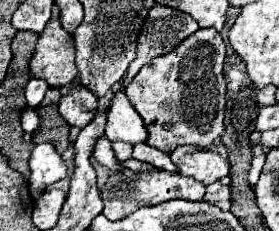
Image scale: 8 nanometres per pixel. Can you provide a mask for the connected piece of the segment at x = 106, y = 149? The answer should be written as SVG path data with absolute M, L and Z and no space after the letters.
M106 137L100 139L100 143L96 143L94 159L96 159L100 165L112 169L112 171L124 171L124 165L116 159L116 155L114 155L114 151L112 151L112 143L108 143Z

